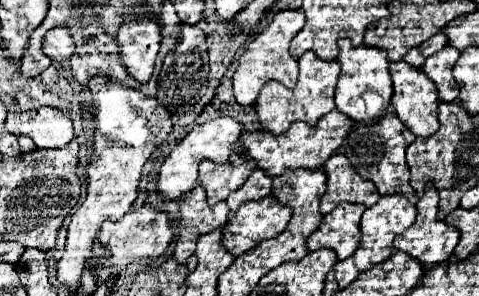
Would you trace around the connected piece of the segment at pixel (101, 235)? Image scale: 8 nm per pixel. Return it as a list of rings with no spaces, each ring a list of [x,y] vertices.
[[[140,206],[136,210],[130,210],[118,222],[104,222],[104,226],[100,226],[100,232],[96,234],[96,244],[108,250],[108,260],[102,264],[102,268],[94,268],[94,276],[98,280],[112,280],[118,278],[124,272],[124,268],[134,260],[158,258],[160,254],[166,252],[172,236],[174,234],[168,214],[158,212],[156,208],[150,206]]]

